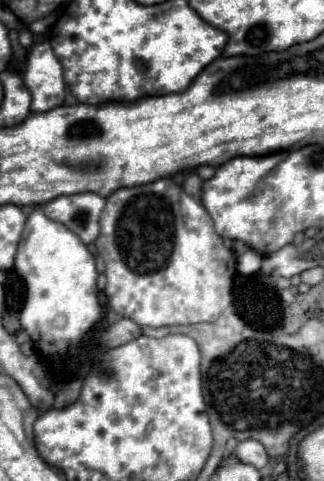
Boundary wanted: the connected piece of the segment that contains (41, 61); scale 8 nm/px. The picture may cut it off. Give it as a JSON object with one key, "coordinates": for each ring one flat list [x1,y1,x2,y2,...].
{"coordinates":[[45,39,33,43,27,57,27,67,23,71,23,81,33,95,31,111,41,113,63,105,65,99,65,79,57,57,53,55,51,43]]}

